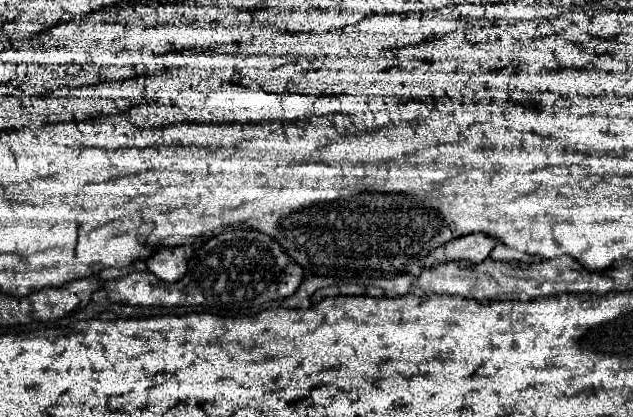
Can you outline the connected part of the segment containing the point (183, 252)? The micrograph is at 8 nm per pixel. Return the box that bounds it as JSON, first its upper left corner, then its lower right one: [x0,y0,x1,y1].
[145,245,193,283]

